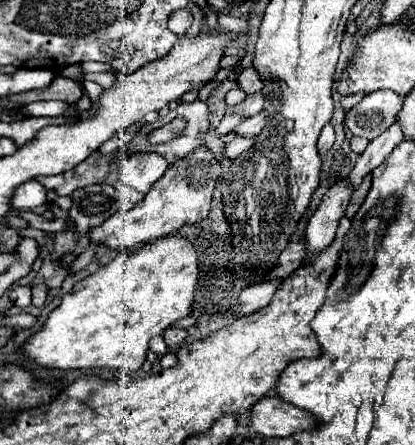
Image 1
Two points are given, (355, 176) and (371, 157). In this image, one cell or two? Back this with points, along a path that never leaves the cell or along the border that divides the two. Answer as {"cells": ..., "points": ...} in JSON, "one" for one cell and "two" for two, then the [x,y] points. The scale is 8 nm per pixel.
{"cells":"one","points":[[362,164]]}

